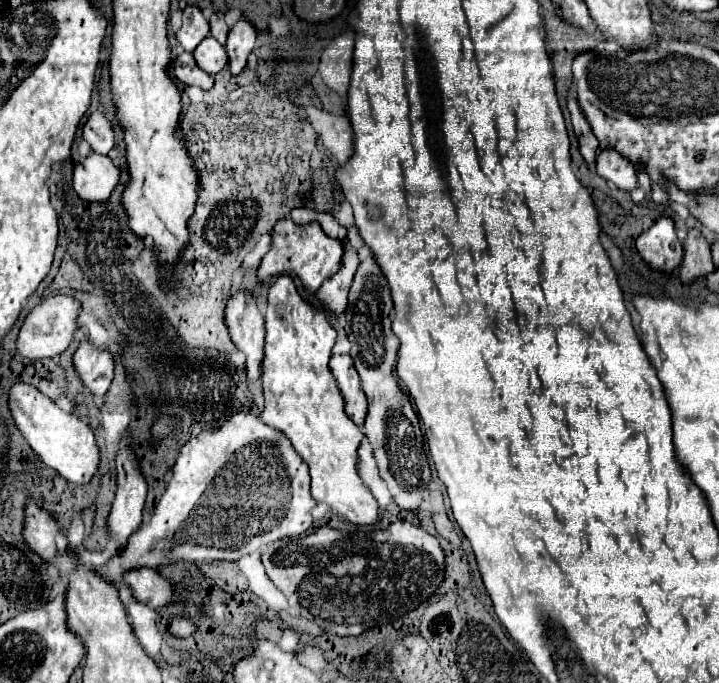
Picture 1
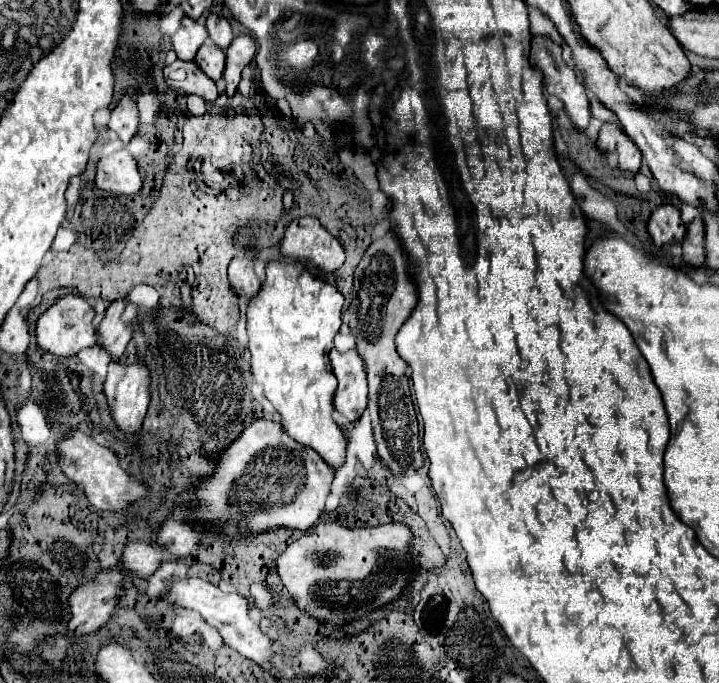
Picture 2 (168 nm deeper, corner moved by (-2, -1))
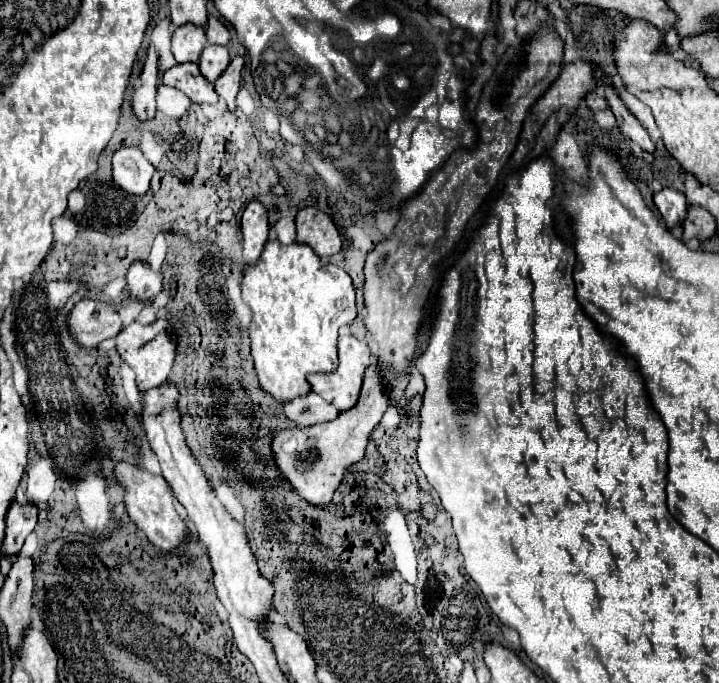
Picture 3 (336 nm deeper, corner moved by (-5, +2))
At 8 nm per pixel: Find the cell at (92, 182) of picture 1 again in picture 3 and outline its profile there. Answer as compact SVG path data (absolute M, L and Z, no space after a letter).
M138 146L120 148L112 158L114 182L130 194L146 194L156 168L144 158Z

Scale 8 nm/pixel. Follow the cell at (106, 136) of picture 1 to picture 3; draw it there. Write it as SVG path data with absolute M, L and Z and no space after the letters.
M154 46L148 48L148 60L144 64L144 70L140 74L140 86L134 90L132 96L132 108L134 114L144 122L152 120L156 114L156 90L158 90L158 54Z

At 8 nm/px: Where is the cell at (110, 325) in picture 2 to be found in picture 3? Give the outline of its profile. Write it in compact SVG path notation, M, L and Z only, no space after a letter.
M134 262L128 270L128 292L132 298L144 302L154 300L162 290L162 272L154 272L146 262Z

